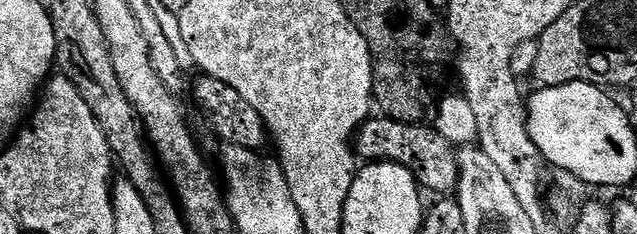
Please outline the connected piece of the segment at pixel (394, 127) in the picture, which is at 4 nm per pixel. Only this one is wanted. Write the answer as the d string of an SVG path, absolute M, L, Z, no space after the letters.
M389 116L367 119L355 136L355 153L360 160L401 164L417 179L422 190L431 191L434 195L456 192L459 177L456 152L454 144L439 134L435 127L395 122Z

